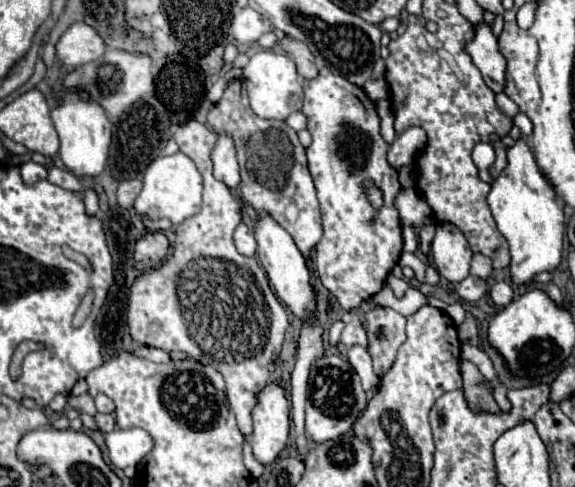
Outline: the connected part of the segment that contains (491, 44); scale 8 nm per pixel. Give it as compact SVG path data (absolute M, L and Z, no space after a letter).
M484 20L474 24L472 28L474 38L466 44L466 52L470 54L476 68L482 72L486 86L494 92L502 92L506 60L498 52L498 38L492 34L490 26Z

